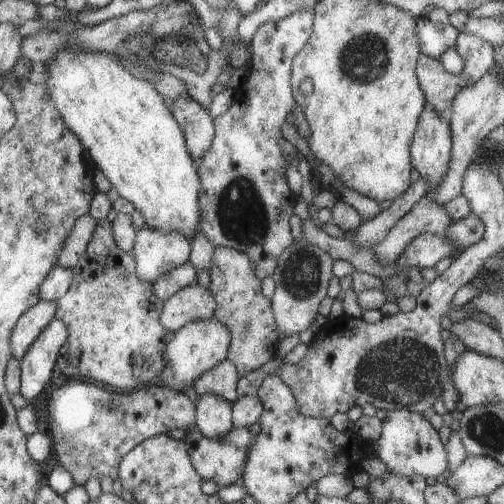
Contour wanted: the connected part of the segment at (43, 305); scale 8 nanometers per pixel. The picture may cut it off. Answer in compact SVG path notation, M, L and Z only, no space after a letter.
M40 299L34 307L27 310L19 319L14 334L11 335L13 357L22 359L39 335L51 324L58 312L56 300Z

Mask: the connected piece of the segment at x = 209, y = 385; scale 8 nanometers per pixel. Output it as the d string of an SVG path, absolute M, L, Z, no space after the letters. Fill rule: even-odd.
M226 358L218 366L204 372L193 387L199 396L214 394L214 396L223 397L224 400L233 403L239 398L236 393L238 380L238 369L232 361Z

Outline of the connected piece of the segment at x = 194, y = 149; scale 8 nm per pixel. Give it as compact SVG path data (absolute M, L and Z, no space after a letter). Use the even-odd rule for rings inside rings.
M191 96L173 100L172 114L187 135L187 145L196 162L210 150L215 135L215 126L210 113Z

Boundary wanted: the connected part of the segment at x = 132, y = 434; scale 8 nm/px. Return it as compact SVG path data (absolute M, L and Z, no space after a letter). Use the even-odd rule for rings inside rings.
M81 379L68 380L52 394L50 400L50 435L53 452L56 452L60 465L72 476L76 485L84 486L90 478L102 480L110 476L113 481L119 478L119 467L128 452L138 447L143 440L156 435L163 435L176 428L195 428L195 404L184 393L174 392L161 385L151 385L137 389L136 392L115 392L88 384Z

